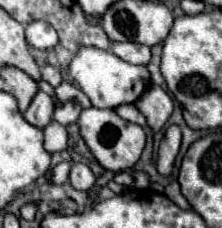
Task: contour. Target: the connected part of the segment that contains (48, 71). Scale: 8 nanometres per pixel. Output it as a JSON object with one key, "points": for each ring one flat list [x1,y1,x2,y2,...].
{"points":[[52,65,42,67,42,79,44,79,44,81,48,81,52,87,58,87,58,85,62,83,62,75,60,75,60,71,58,71,58,69,54,69]]}

